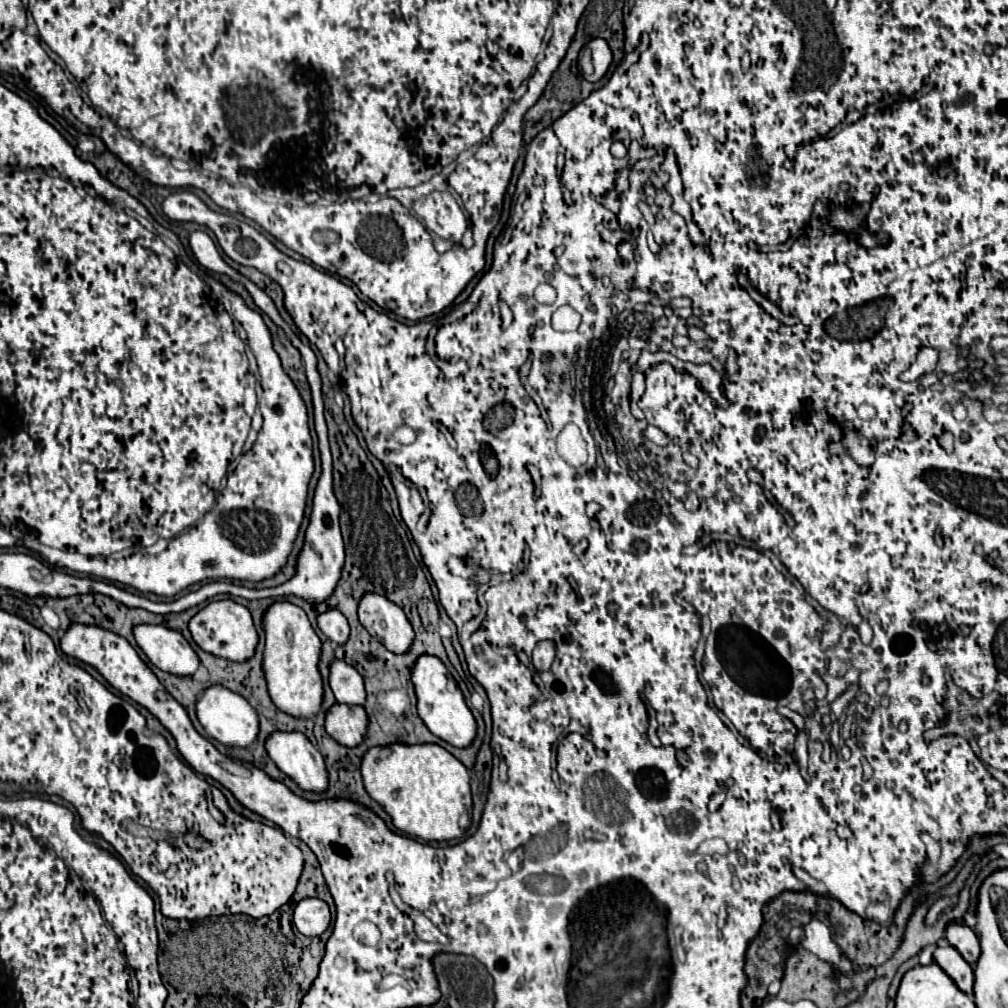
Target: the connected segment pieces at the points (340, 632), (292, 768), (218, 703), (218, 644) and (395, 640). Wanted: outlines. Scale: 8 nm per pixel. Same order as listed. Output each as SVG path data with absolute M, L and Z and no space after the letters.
M329 609L327 613L317 617L319 629L325 637L329 637L335 645L345 645L349 639L349 623L337 609Z
M273 733L267 739L267 753L301 789L313 793L325 793L329 789L325 759L303 733Z
M213 685L213 687L205 689L205 693L197 699L197 717L199 717L201 725L205 727L207 735L217 739L225 747L249 749L249 747L253 747L253 743L259 735L259 719L257 719L257 713L253 711L253 707L241 695L229 691L221 685Z
M221 599L213 601L207 607L203 607L191 621L189 621L189 631L193 635L193 641L207 653L233 661L233 663L245 663L245 659L251 659L255 655L255 647L259 643L259 635L253 623L253 617L247 607L231 601L231 599Z
M375 593L363 595L359 603L359 621L395 655L407 653L415 641L415 631L407 615L387 597Z

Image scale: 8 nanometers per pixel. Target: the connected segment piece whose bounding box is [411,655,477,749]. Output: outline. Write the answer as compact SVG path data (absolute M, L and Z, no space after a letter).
M423 655L415 663L415 667L411 671L411 679L415 683L415 693L417 693L417 711L419 711L419 717L423 719L423 723L427 725L427 729L435 737L447 741L453 747L459 747L459 749L469 747L477 735L477 723L475 723L471 709L465 703L463 693L457 687L455 687L455 691L449 689L451 679L449 679L447 667L437 657Z

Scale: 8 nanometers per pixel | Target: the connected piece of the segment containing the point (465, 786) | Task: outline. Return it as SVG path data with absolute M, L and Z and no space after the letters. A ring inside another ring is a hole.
M389 745L373 747L361 763L365 791L389 815L399 831L425 841L457 839L471 825L469 771L439 745ZM399 789L397 795L393 791Z

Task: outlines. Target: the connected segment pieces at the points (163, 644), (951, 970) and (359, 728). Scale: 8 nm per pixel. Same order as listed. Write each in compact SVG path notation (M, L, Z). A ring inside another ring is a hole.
M137 625L133 635L149 661L165 673L193 677L201 663L187 639L165 625Z
M947 945L935 949L935 963L955 981L955 985L965 991L967 995L973 995L973 971L971 965L961 957L961 953Z
M335 703L327 715L327 733L345 747L357 747L367 735L369 717L359 705Z

